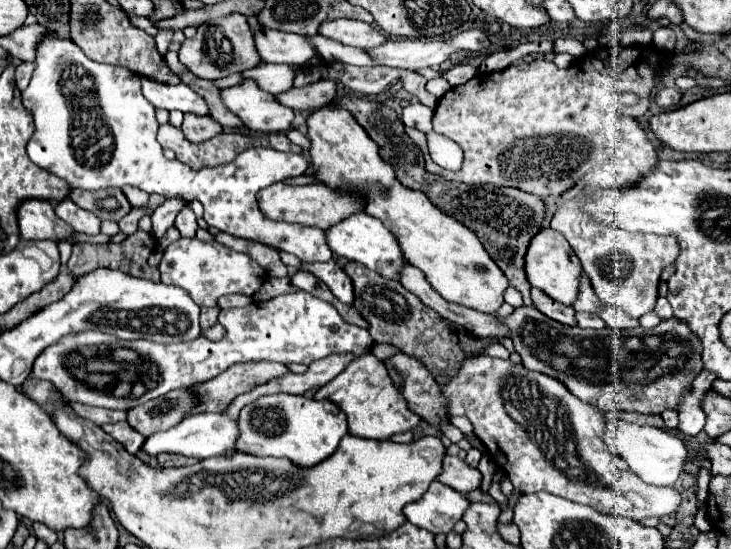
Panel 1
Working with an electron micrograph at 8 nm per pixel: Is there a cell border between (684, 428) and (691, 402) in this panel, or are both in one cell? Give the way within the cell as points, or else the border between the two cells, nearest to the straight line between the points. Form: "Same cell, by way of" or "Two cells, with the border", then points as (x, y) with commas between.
Same cell, by way of (689, 414)

